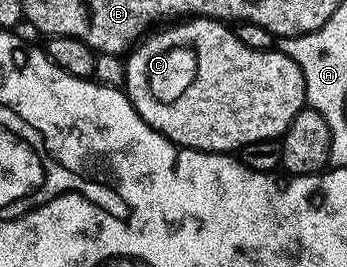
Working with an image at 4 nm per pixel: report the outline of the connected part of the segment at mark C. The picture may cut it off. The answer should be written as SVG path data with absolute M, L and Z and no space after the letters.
M188 18L164 27L168 26L161 32L149 31L127 53L124 65L123 91L136 113L155 132L161 132L179 147L221 154L235 153L250 142L283 137L290 122L306 106L302 70L285 52L259 52L242 46L227 23L211 18Z

